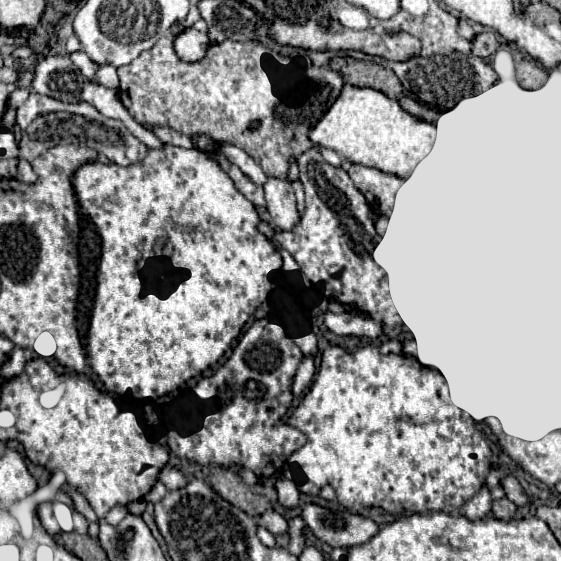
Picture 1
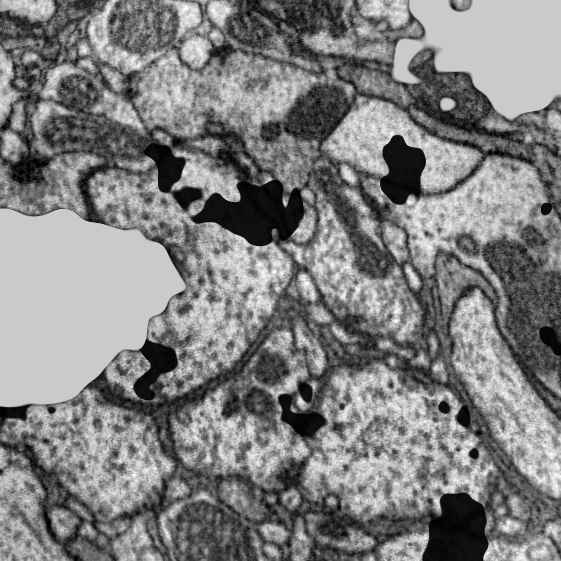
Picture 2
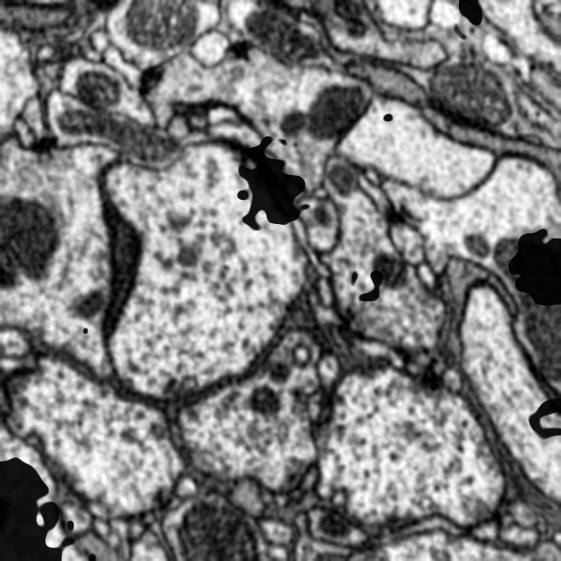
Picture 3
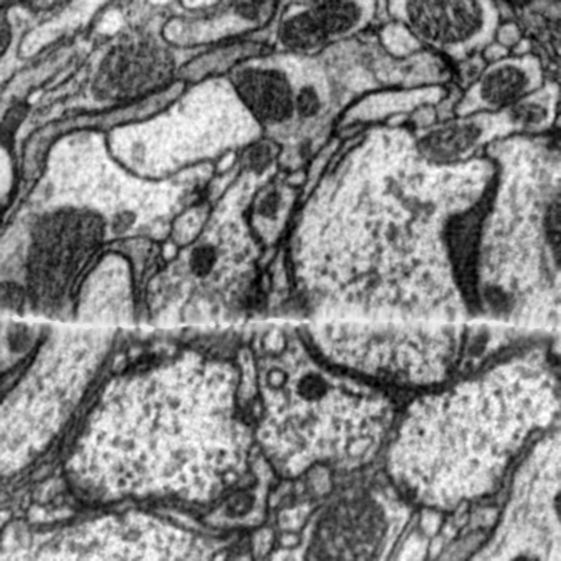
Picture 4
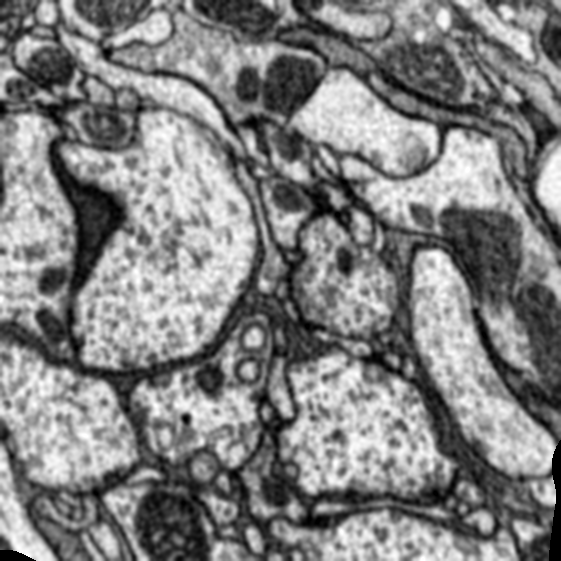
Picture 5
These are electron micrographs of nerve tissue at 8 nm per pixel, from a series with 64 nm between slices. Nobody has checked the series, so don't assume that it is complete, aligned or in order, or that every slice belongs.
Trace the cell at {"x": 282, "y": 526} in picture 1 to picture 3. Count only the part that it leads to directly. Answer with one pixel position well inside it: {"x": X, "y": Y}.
{"x": 278, "y": 533}

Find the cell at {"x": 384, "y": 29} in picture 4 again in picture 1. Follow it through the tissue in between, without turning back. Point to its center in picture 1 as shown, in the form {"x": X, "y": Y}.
{"x": 193, "y": 46}

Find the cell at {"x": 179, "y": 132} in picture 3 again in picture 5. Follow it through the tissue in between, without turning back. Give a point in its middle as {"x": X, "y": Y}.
{"x": 127, "y": 100}

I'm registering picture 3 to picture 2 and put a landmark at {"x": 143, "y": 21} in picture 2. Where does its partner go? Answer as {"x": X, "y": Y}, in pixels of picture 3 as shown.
{"x": 164, "y": 19}

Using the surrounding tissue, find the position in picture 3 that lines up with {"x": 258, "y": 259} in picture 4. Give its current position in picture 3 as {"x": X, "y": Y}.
{"x": 335, "y": 273}

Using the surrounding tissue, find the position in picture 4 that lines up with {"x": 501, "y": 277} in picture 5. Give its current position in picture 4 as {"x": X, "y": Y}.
{"x": 45, "y": 274}

